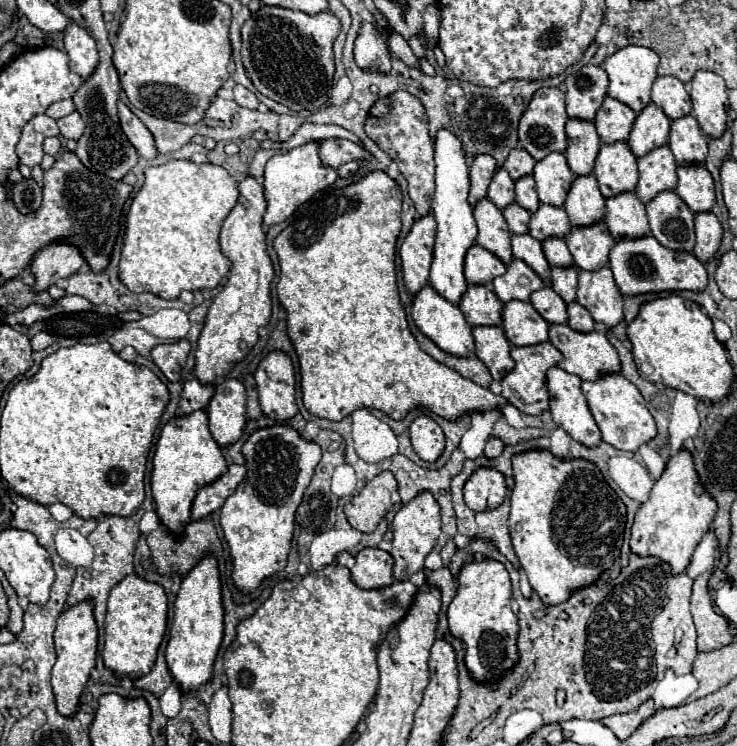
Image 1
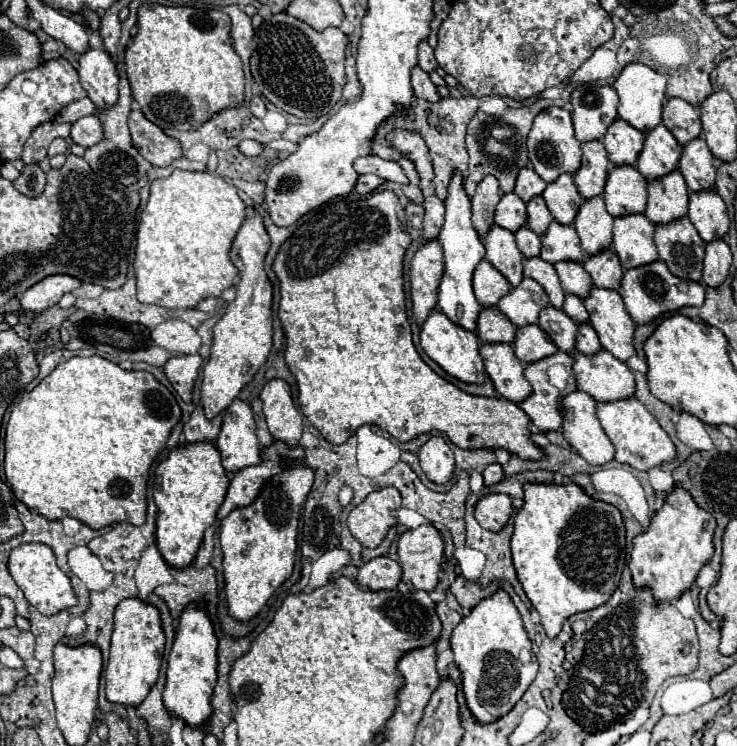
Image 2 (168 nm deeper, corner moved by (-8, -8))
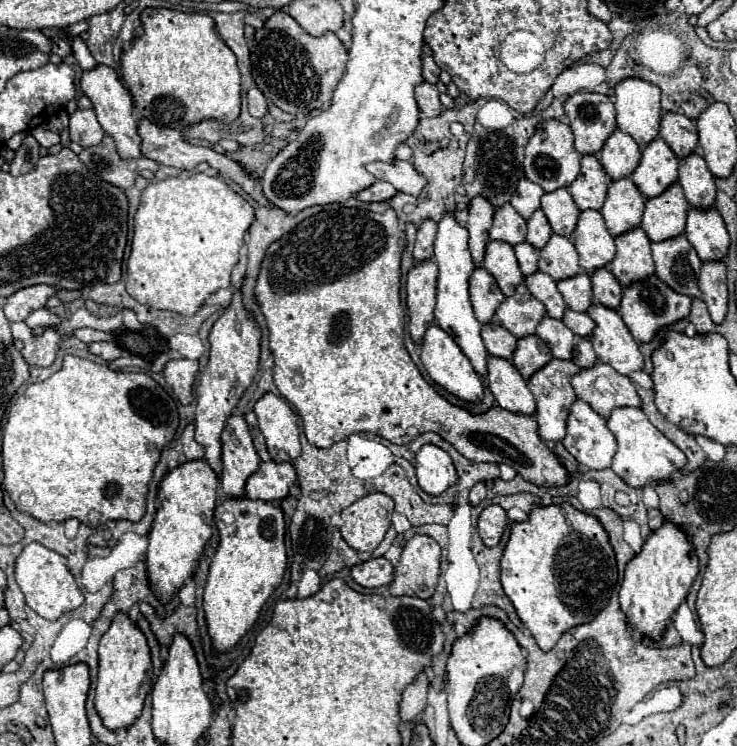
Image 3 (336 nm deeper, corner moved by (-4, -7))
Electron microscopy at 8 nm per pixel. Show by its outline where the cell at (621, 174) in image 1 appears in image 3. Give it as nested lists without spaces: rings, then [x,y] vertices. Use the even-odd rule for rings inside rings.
[[[630,177],[610,181],[604,207],[600,209],[610,235],[626,233],[640,225],[646,197],[638,191]]]

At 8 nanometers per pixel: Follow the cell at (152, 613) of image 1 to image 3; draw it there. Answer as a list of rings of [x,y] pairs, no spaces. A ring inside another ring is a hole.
[[[118,613],[112,619],[110,629],[100,639],[100,669],[96,685],[96,711],[108,729],[130,727],[142,711],[142,703],[152,685],[152,659],[150,647],[136,623],[126,613]]]

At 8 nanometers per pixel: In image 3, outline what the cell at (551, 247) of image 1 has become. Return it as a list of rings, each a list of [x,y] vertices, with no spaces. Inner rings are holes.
[[[578,273],[574,277],[558,281],[558,291],[562,293],[566,305],[574,311],[586,311],[586,307],[590,307],[590,303],[594,303],[588,273]]]

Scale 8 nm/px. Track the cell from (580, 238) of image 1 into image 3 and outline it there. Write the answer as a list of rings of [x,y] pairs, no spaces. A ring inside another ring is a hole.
[[[600,267],[596,269],[592,275],[592,289],[594,289],[594,303],[602,303],[606,307],[620,307],[620,299],[622,299],[622,285],[618,283],[618,279],[606,269]]]

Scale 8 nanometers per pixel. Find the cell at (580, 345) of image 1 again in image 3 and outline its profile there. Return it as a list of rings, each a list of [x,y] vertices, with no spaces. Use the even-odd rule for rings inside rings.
[[[600,361],[576,373],[570,383],[576,397],[586,401],[602,417],[608,417],[614,407],[640,407],[642,403],[632,381]]]

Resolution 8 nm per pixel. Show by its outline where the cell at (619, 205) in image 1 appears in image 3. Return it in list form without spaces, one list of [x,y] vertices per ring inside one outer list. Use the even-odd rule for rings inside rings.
[[[634,227],[616,239],[616,255],[610,261],[612,275],[620,285],[630,285],[634,279],[644,279],[654,273],[654,261],[650,253],[650,239],[642,227]]]

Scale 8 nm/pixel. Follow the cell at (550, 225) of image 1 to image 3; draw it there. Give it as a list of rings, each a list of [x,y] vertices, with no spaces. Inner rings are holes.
[[[554,233],[538,253],[540,253],[538,269],[548,273],[554,281],[566,279],[570,275],[578,275],[578,271],[582,271],[578,263],[576,247],[570,241],[570,237],[562,237]]]

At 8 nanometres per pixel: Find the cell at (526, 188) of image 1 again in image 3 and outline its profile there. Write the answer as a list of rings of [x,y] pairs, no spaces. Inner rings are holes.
[[[536,209],[532,213],[532,217],[528,219],[528,233],[526,233],[526,241],[530,245],[534,245],[536,249],[542,249],[546,245],[546,239],[550,239],[552,235],[552,227],[544,215],[542,209]]]

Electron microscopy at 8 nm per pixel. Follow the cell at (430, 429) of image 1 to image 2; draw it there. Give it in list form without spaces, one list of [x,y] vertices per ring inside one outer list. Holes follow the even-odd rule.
[[[442,436],[430,438],[418,452],[426,478],[434,484],[446,484],[454,476],[454,454]]]

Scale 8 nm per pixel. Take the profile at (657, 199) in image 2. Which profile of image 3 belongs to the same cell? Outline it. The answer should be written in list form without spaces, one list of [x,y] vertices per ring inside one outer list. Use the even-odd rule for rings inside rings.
[[[672,183],[664,193],[646,201],[640,227],[646,231],[650,241],[662,241],[680,235],[686,227],[688,207],[690,205],[680,183]]]

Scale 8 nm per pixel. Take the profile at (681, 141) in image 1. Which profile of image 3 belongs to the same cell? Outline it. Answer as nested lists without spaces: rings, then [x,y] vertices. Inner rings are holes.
[[[690,153],[680,159],[680,185],[692,207],[712,207],[716,197],[714,175],[708,171],[708,165],[702,155]]]

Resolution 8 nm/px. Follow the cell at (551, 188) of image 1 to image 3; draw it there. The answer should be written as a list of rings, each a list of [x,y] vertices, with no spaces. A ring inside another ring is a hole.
[[[560,187],[552,193],[544,193],[542,211],[548,217],[548,223],[556,235],[566,235],[566,237],[572,235],[580,209],[574,203],[574,199],[566,187]]]

